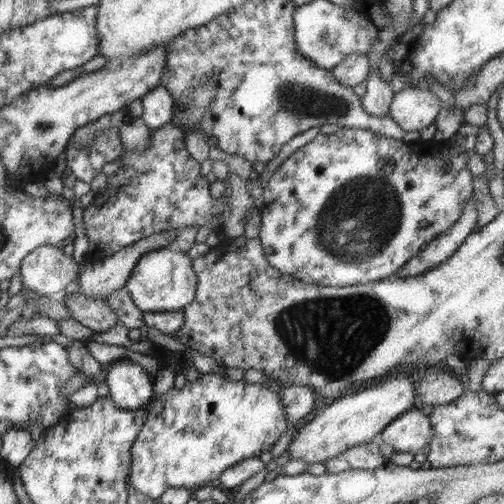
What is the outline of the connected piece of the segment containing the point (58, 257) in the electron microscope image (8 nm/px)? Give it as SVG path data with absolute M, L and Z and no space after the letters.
M39 247L20 263L23 288L44 296L58 297L79 277L80 264L62 249Z

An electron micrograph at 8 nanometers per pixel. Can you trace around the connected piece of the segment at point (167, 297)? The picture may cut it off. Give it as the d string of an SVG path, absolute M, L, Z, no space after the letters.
M172 248L151 251L142 256L126 282L135 306L142 313L184 312L194 300L197 290L198 277L192 260L186 253Z

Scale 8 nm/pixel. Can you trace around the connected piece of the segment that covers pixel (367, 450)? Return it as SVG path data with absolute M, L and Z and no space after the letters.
M370 441L352 447L334 459L327 459L324 463L326 473L339 473L342 471L365 471L382 467L386 464L382 457L379 441Z

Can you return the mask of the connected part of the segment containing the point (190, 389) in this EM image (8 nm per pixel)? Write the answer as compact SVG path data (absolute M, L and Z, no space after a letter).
M199 373L198 378L192 382L187 382L184 388L178 389L173 386L166 393L158 396L158 398L154 396L154 399L151 399L150 409L146 413L146 419L144 419L144 423L140 427L137 439L131 446L131 468L127 477L127 483L130 483L134 490L155 500L158 500L169 488L186 487L189 489L193 486L218 485L218 477L222 475L222 472L246 458L260 457L263 452L271 451L280 436L289 428L286 411L284 411L284 405L282 405L282 397L280 397L280 390L282 390L283 385L278 379L273 379L272 377L268 377L266 383L252 384L244 379L233 381L221 373Z

